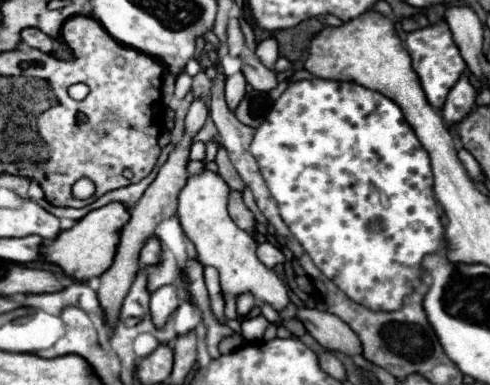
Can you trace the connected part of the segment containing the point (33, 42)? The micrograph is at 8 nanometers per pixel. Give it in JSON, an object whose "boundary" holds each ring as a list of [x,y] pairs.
{"boundary":[[[25,28],[21,32],[21,40],[33,48],[39,48],[43,52],[51,52],[53,50],[53,38],[47,36],[45,32],[41,32],[39,28]]]}

